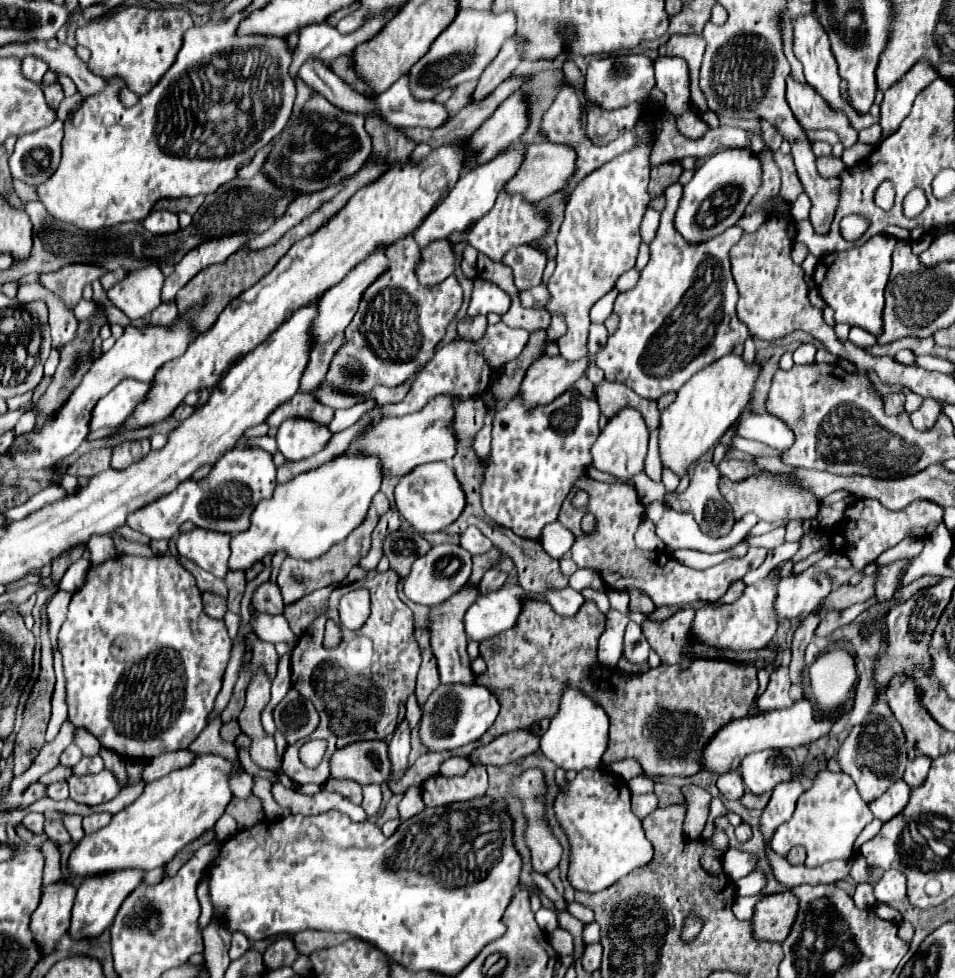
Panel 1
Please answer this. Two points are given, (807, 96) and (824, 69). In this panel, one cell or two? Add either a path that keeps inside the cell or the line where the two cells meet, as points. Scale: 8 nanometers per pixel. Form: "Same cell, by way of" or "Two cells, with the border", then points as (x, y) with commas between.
Two cells, with the border (807, 82), (825, 99), (831, 106), (831, 109), (842, 111), (849, 118), (852, 128), (858, 131), (858, 133)

